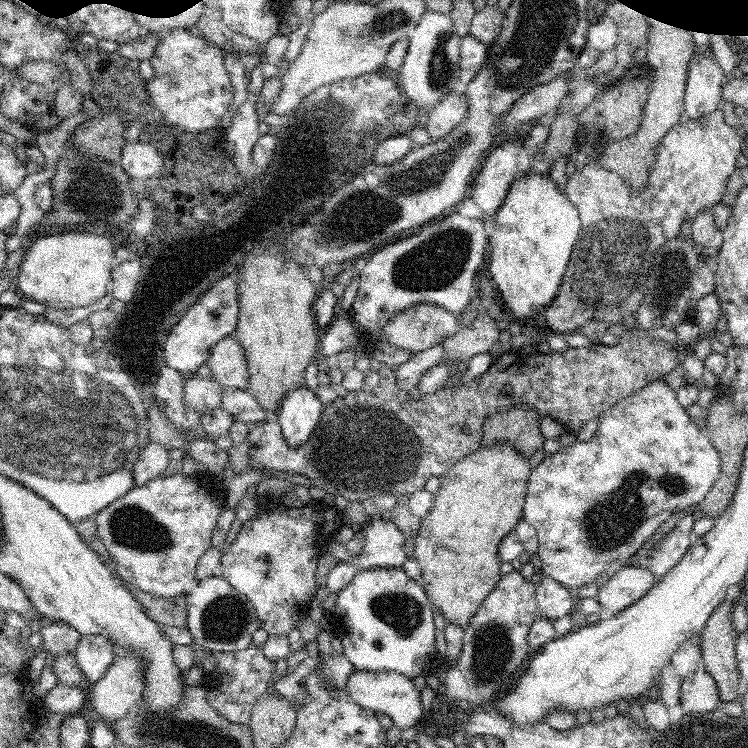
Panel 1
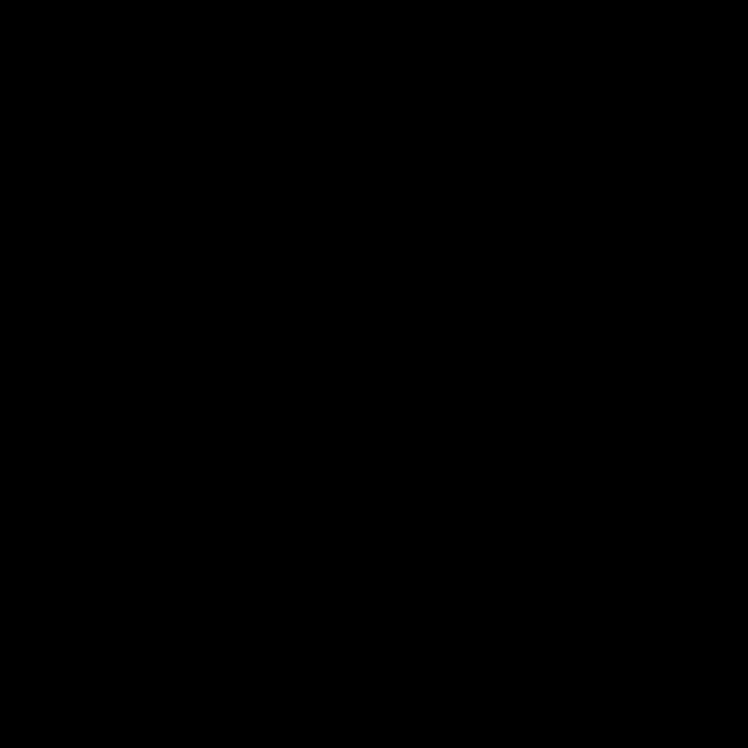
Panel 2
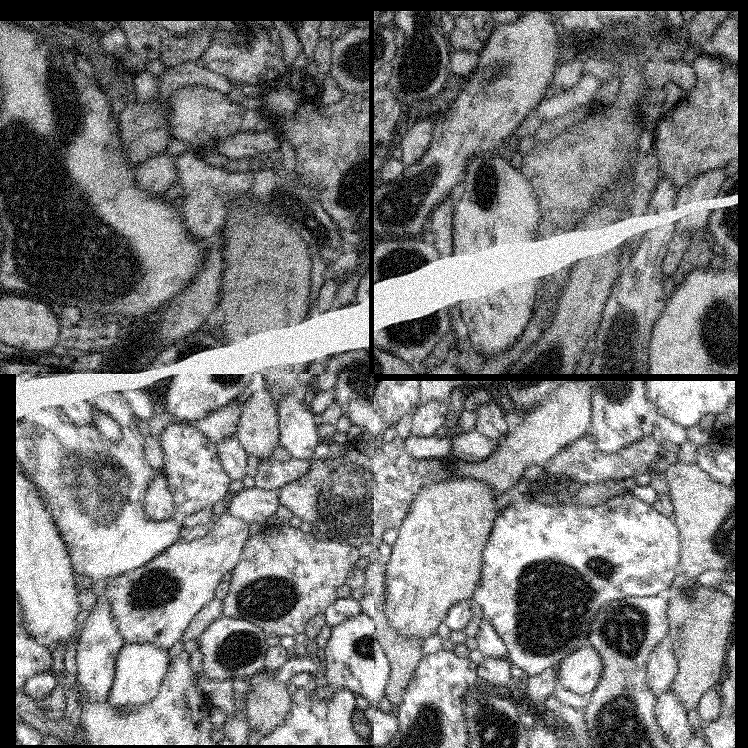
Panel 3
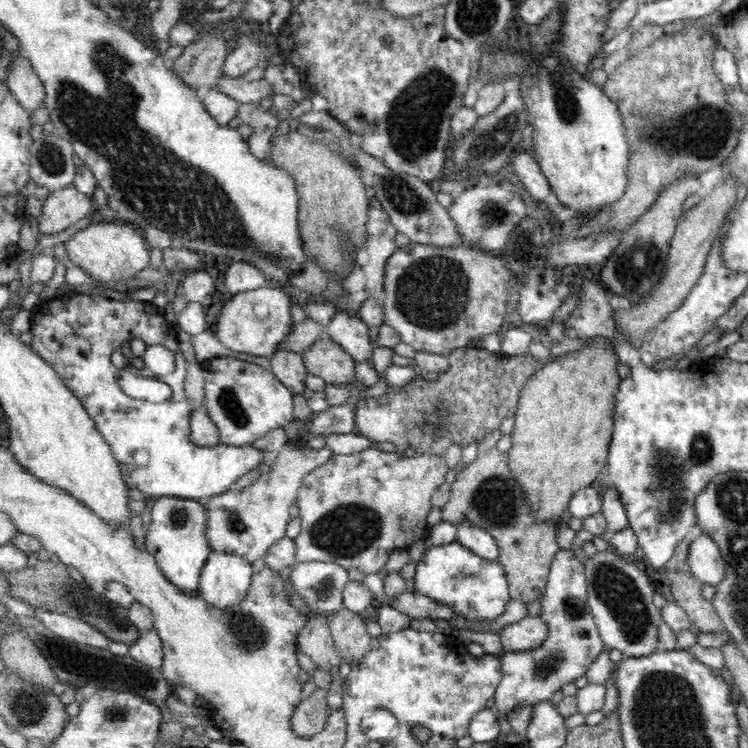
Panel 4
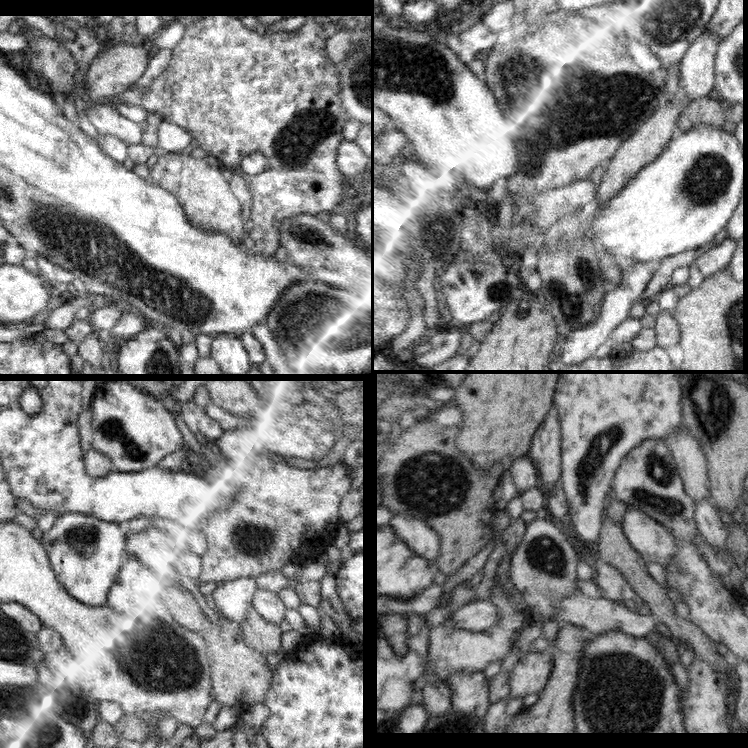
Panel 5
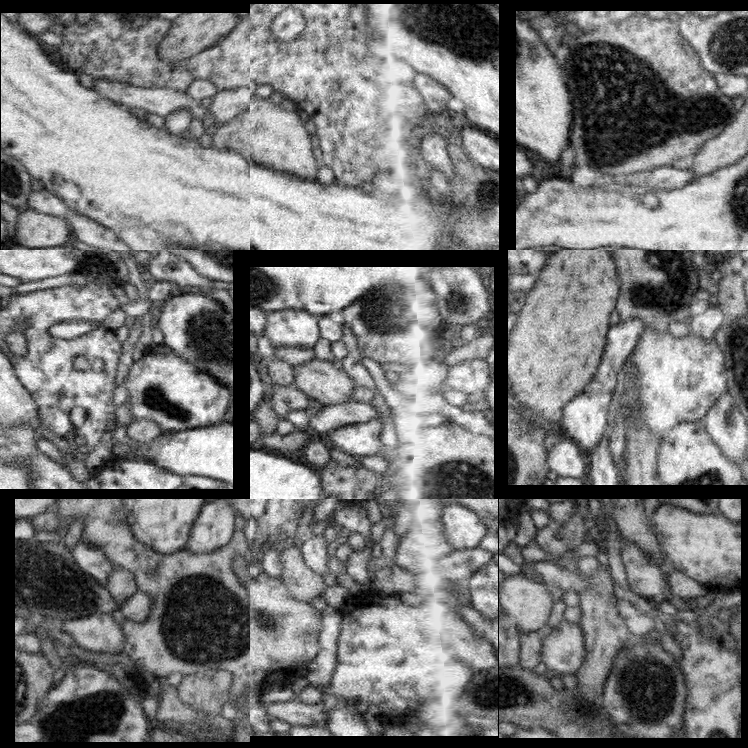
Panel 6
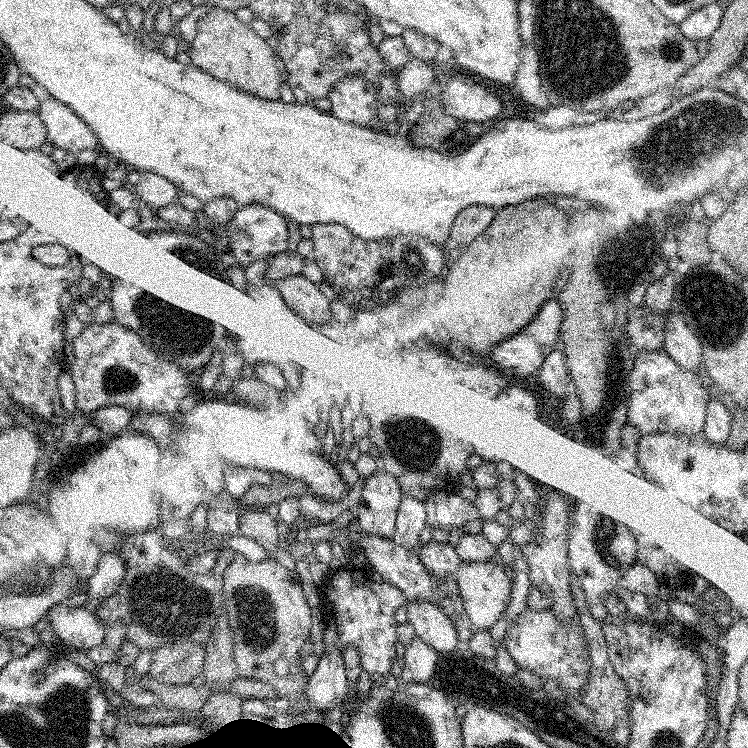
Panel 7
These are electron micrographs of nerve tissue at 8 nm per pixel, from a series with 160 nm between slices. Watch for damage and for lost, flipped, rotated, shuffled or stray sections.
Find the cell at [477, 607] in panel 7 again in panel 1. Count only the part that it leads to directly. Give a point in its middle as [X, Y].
[394, 694]

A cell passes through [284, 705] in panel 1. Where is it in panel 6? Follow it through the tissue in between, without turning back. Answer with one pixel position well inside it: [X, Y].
[303, 582]

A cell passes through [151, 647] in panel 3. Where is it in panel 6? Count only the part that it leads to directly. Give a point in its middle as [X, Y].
[215, 527]

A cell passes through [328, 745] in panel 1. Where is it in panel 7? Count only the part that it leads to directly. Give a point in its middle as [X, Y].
[356, 609]

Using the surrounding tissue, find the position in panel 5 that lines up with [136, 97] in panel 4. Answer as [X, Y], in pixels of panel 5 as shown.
[29, 142]

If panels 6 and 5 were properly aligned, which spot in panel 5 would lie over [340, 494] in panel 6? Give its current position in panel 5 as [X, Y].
[285, 503]

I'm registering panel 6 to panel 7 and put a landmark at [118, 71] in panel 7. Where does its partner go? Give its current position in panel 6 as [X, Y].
[137, 165]

